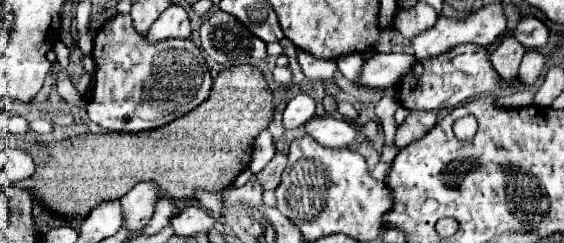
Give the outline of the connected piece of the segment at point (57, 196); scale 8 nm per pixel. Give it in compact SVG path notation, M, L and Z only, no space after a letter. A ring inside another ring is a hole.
M257 66L225 68L213 80L209 98L203 104L199 104L197 110L191 110L189 114L181 116L175 122L169 122L167 126L145 130L139 134L115 134L115 132L91 134L87 132L75 138L67 138L63 142L43 142L43 154L31 154L35 162L35 174L27 178L25 186L37 188L41 184L45 186L45 180L49 180L47 184L51 188L43 192L33 192L33 196L41 198L47 208L51 208L53 212L69 220L87 216L101 202L121 198L123 194L127 194L127 190L131 190L141 180L159 182L163 192L173 200L193 198L195 188L217 192L221 188L231 186L235 178L249 166L251 156L253 156L255 136L271 124L273 114L275 114L273 92L269 90L267 80Z

